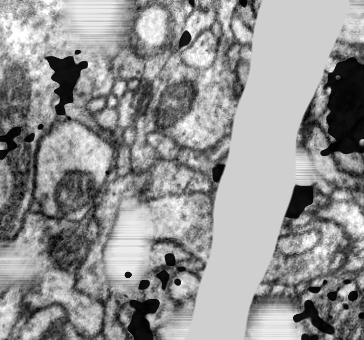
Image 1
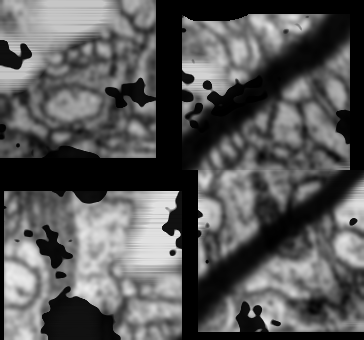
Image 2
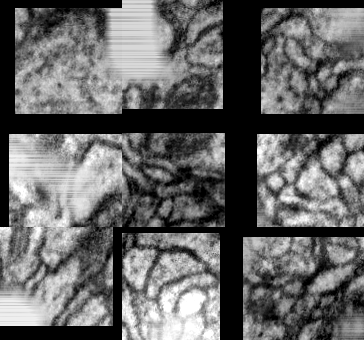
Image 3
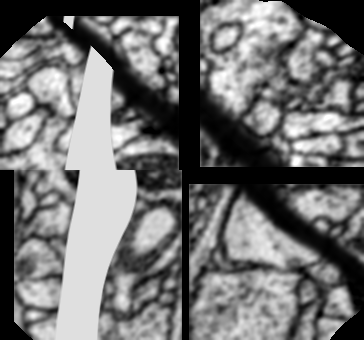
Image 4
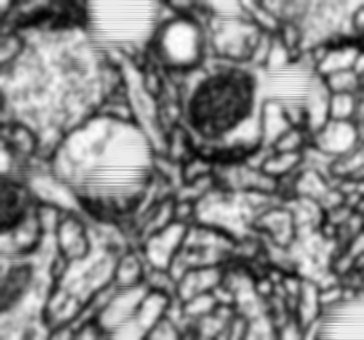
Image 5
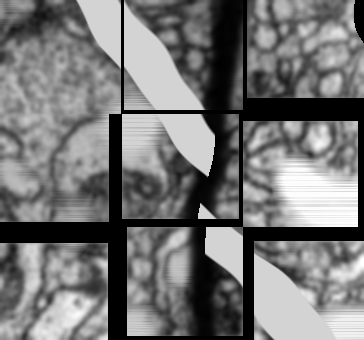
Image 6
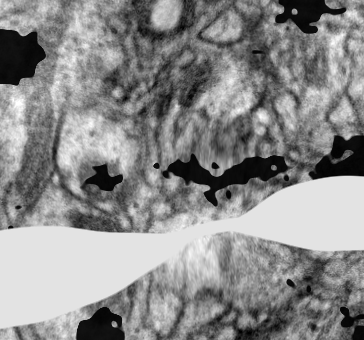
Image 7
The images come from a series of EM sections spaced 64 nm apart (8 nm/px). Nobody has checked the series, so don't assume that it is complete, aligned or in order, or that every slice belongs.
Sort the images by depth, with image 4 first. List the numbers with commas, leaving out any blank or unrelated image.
4, 5, 6, 3, 1, 7, 2

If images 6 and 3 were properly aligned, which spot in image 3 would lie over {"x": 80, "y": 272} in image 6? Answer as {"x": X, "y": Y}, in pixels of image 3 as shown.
{"x": 81, "y": 231}

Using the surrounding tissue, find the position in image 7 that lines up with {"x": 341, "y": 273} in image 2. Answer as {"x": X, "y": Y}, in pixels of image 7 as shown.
{"x": 142, "y": 335}

